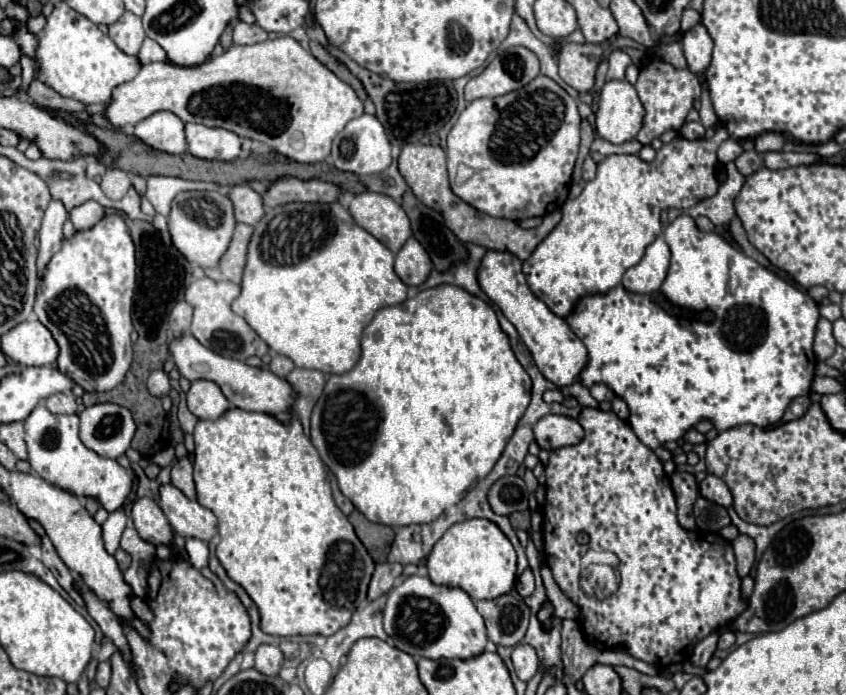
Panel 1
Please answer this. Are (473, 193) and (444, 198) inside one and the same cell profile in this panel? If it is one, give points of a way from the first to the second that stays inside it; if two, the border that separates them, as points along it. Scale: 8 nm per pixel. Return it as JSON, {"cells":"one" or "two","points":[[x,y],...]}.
{"cells":"two","points":[[445,149],[450,187],[459,198],[468,202],[479,212],[484,212],[489,216],[518,221]]}

